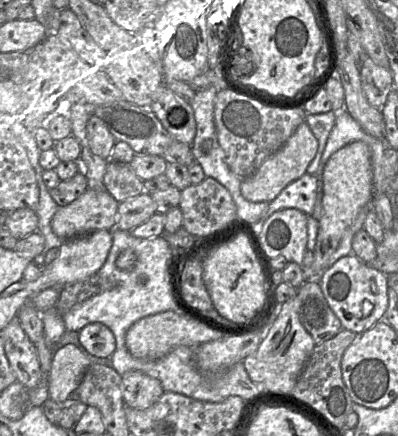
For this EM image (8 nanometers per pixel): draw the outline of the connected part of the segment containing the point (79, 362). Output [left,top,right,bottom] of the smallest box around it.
[48,344,90,404]

